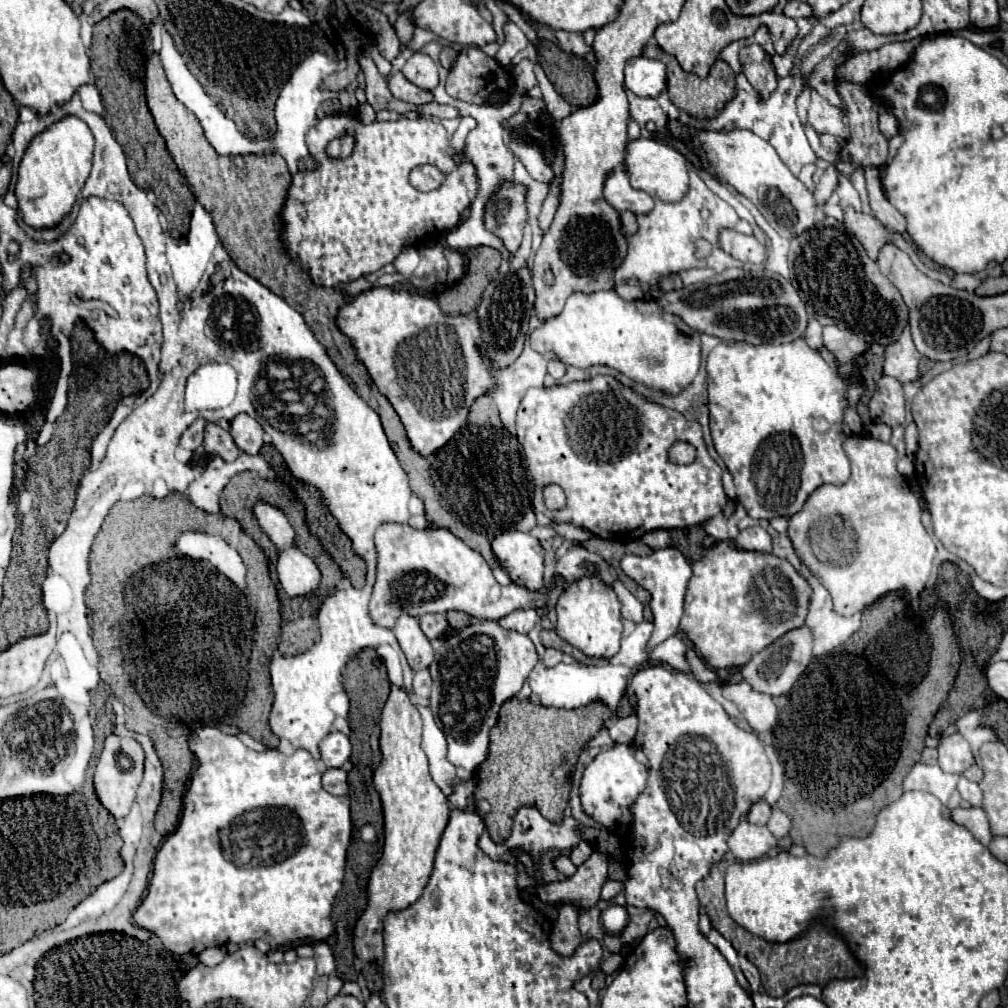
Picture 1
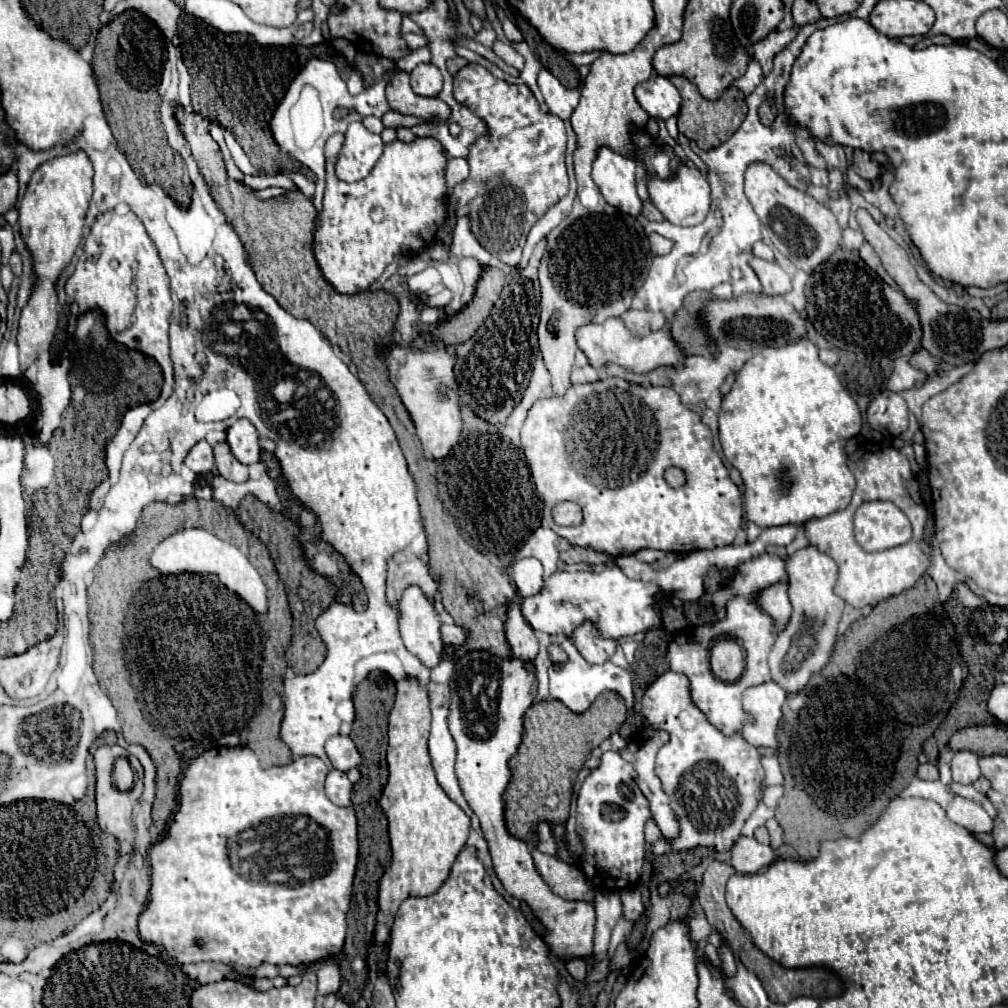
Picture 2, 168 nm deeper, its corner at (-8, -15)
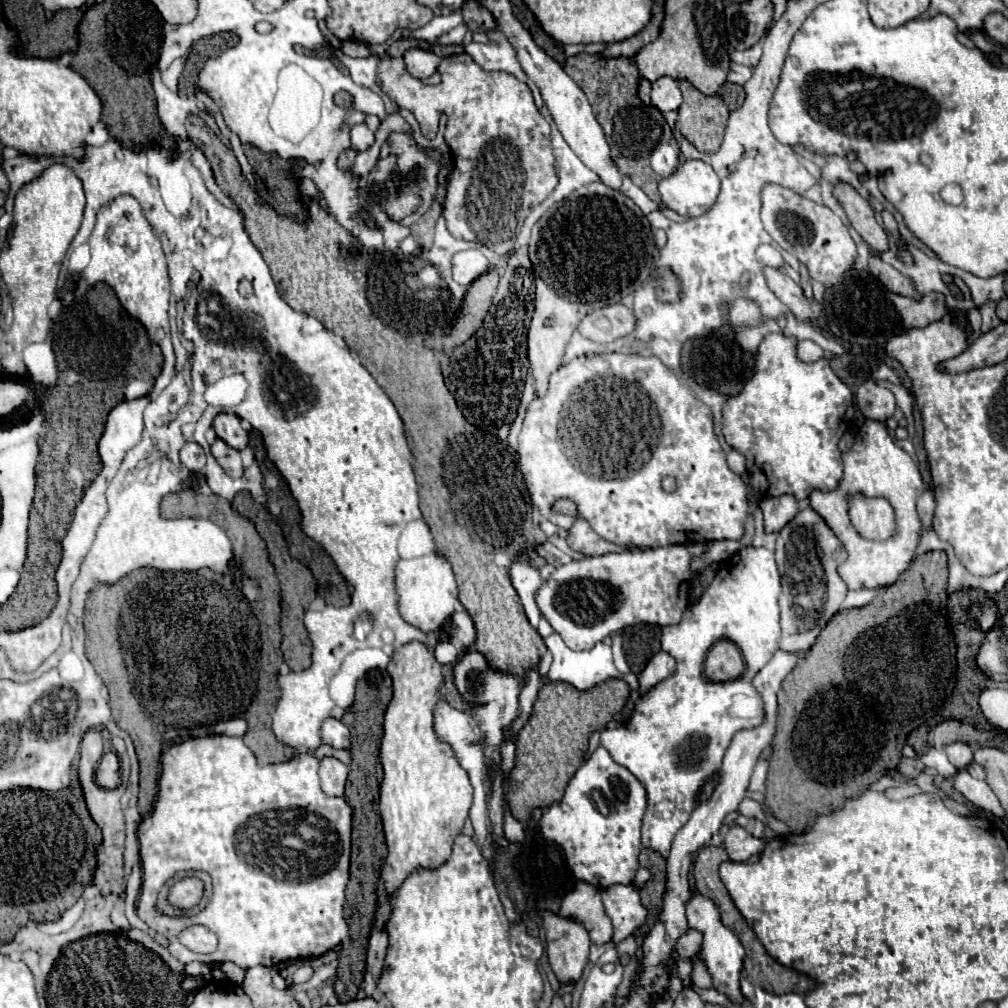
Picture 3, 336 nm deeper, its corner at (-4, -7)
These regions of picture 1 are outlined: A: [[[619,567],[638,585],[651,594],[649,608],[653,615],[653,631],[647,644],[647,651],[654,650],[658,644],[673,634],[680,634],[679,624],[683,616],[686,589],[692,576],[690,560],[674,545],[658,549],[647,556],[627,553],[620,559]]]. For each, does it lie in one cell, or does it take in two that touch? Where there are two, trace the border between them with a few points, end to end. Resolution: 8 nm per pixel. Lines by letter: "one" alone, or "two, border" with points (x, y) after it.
A: one

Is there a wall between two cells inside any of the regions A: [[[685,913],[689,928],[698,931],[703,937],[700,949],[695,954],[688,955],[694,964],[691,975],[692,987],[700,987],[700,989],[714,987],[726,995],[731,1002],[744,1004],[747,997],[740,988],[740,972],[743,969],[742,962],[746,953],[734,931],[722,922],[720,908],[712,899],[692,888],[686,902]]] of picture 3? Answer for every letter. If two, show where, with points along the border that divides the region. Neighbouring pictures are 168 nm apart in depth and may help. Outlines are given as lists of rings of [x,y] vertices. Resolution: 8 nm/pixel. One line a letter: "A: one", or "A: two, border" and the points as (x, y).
A: two, border (694, 964), (700, 961), (704, 965), (711, 976), (713, 986)

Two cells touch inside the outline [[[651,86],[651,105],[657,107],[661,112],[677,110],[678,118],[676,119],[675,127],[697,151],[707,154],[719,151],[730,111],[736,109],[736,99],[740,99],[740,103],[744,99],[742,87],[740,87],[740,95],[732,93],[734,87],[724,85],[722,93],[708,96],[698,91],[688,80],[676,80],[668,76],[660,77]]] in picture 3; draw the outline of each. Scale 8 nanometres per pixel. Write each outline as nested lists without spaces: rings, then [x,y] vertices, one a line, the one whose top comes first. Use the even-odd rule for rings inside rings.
[[[664,76],[654,81],[651,86],[651,105],[659,111],[674,111],[681,107],[683,95],[679,88],[679,80]]]
[[[679,80],[679,88],[683,95],[683,103],[677,109],[678,118],[675,123],[676,129],[697,151],[707,154],[717,153],[724,138],[730,111],[736,109],[736,99],[740,99],[740,103],[744,99],[742,87],[740,87],[740,95],[738,93],[732,93],[734,87],[724,85],[722,87],[722,93],[716,93],[716,95],[710,96],[698,91],[688,80]]]

